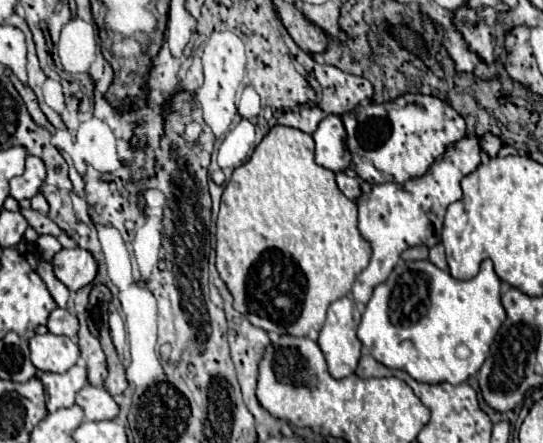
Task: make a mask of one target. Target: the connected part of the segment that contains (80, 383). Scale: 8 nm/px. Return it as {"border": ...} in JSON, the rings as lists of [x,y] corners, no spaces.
{"border":[[[73,366],[63,374],[45,372],[41,376],[45,386],[47,410],[55,412],[57,408],[67,408],[75,404],[75,392],[87,384],[87,370],[83,366]]]}

